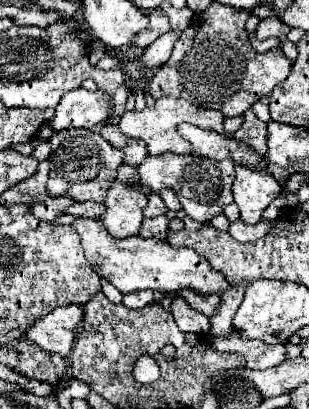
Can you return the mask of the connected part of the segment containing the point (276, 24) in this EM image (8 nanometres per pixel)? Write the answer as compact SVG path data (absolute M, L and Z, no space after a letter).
M265 18L261 24L259 24L259 28L257 28L257 38L259 40L267 40L267 38L271 38L271 36L275 36L275 38L283 38L283 36L287 36L287 32L289 32L289 26L287 24L283 24L283 20L281 18Z

